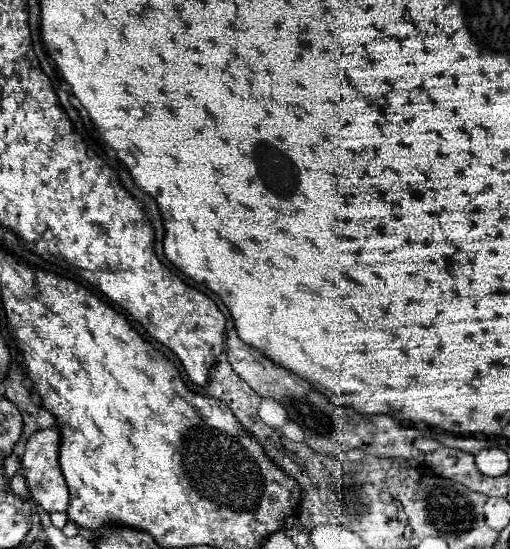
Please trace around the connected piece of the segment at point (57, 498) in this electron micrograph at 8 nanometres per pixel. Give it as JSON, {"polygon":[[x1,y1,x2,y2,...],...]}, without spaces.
{"polygon":[[57,427,41,429,41,431,35,431,27,439,25,453,21,455,21,471,27,481,31,499,35,505,43,507,47,513,67,511,67,507,69,507,69,489,67,489,65,477,59,467,59,443,61,443,61,433]]}

